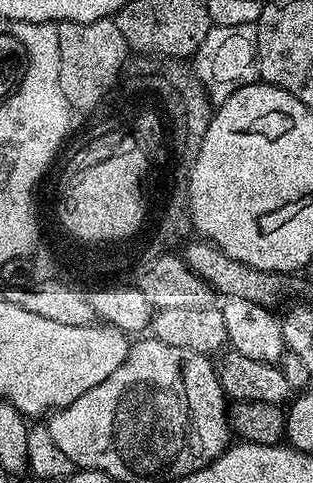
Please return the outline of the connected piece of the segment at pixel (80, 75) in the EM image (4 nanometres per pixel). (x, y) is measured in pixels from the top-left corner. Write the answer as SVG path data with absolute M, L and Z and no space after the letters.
M114 19L97 22L63 22L59 24L59 43L62 45L63 71L61 91L75 104L89 105L103 96L104 89L114 80L115 70L127 49L121 30L117 30Z

